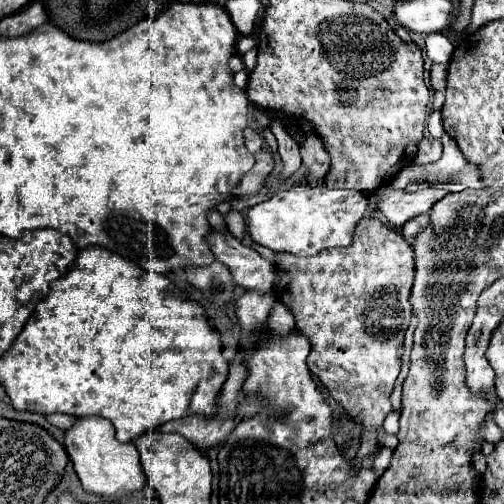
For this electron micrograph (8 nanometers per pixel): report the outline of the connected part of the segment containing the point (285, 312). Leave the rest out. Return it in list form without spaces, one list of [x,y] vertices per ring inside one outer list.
[[[277,302],[275,308],[271,310],[271,318],[269,318],[267,326],[275,334],[281,334],[281,332],[287,334],[287,332],[291,332],[295,328],[295,318],[293,318],[289,308],[285,308],[281,302]]]

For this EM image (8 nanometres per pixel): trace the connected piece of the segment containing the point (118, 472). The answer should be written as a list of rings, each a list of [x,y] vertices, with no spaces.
[[[85,416],[65,432],[65,450],[73,462],[73,468],[83,484],[85,492],[105,498],[127,498],[139,496],[147,478],[143,476],[143,464],[139,462],[139,450],[135,444],[123,444],[115,438],[115,428],[109,420],[99,416]]]

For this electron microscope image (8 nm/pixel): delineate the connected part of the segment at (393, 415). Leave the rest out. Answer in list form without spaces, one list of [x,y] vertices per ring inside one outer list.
[[[389,412],[387,414],[387,418],[385,418],[385,422],[383,422],[383,430],[387,432],[387,434],[397,434],[399,432],[399,412]]]

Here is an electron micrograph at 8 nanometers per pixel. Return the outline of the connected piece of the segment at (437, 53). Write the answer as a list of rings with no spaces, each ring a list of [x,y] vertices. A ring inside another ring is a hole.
[[[441,32],[427,34],[425,48],[427,48],[427,56],[431,58],[431,62],[437,62],[437,64],[447,64],[453,50],[455,50],[451,40],[447,36],[443,36]]]

